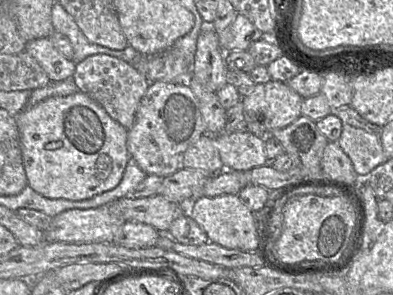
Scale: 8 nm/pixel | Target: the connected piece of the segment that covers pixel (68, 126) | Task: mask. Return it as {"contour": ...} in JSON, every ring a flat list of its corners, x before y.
{"contour":[[81,92,63,97,50,97,25,107,17,116,23,165,28,185,49,199,82,201,114,189,122,180,129,153,127,133,94,100]]}

